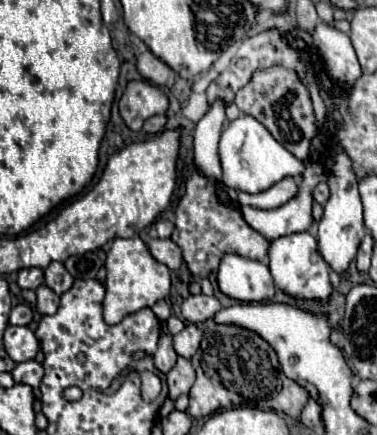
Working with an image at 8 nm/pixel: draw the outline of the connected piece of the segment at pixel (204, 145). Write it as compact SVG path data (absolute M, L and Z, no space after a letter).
M215 99L207 113L197 121L193 143L195 143L195 165L201 169L203 175L211 179L221 179L221 163L217 155L219 135L225 121L225 103L223 99Z

